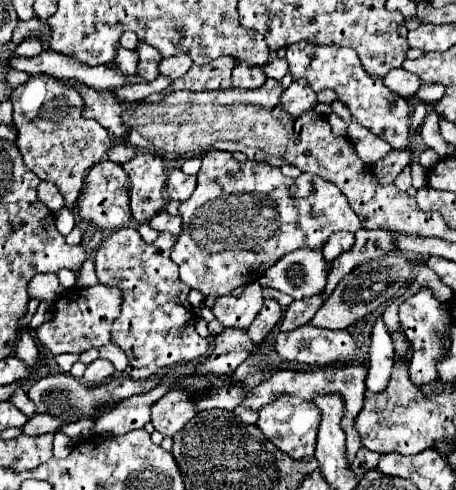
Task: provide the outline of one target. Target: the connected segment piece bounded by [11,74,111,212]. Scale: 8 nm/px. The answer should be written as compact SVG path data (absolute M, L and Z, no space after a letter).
M35 74L15 88L11 102L13 122L19 132L17 146L23 154L23 162L41 180L57 184L59 192L63 192L65 208L75 212L75 200L81 194L87 172L111 146L107 130L97 120L83 118L83 96L79 96L77 88L47 74Z

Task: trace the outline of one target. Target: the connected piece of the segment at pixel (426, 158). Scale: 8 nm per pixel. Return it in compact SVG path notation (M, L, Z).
M427 148L423 154L421 154L421 158L419 158L419 164L423 166L423 168L433 168L435 164L439 162L439 154L433 150L433 148Z

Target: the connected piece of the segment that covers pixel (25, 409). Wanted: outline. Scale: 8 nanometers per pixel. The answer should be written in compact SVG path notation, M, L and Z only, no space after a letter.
M17 388L17 390L11 394L9 402L11 402L13 406L17 406L17 408L19 408L23 414L27 414L27 416L31 416L31 414L35 412L35 404L31 402L31 398L25 394L23 388Z

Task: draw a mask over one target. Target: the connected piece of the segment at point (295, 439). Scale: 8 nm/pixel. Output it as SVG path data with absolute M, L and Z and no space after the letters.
M277 396L275 402L263 406L257 410L259 420L257 428L271 440L283 454L299 460L303 456L313 456L315 452L315 436L317 436L317 426L321 422L321 412L313 402L299 400L299 396Z

